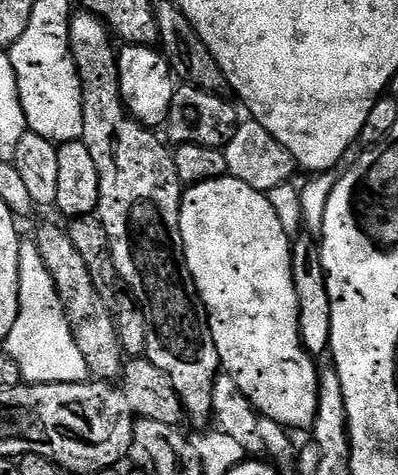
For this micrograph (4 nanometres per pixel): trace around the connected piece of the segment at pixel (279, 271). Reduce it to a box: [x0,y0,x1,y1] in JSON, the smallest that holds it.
[179,176,319,431]

